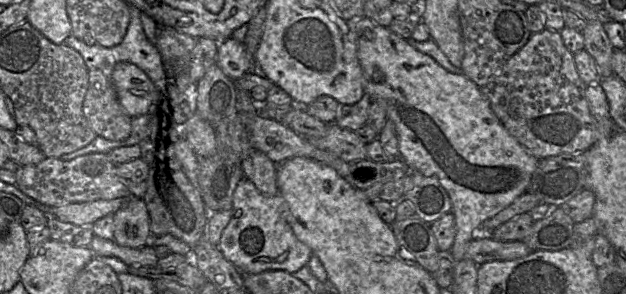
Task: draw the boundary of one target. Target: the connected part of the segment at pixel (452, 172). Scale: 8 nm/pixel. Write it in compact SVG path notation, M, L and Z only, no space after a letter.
M365 16L358 19L348 20L347 23L350 30L354 33L354 42L357 45L357 57L363 72L364 93L368 93L373 99L381 99L385 101L387 118L393 122L398 136L400 158L408 165L410 170L418 171L425 176L436 177L449 195L452 204L451 212L455 219L456 235L448 257L454 263L461 261L465 257L465 250L468 243L480 232L482 223L502 211L517 197L527 191L539 159L528 153L507 131L492 111L490 102L486 95L481 91L481 88L463 73L451 73L447 71L434 58L412 47L406 39L401 38L388 27L378 25Z

